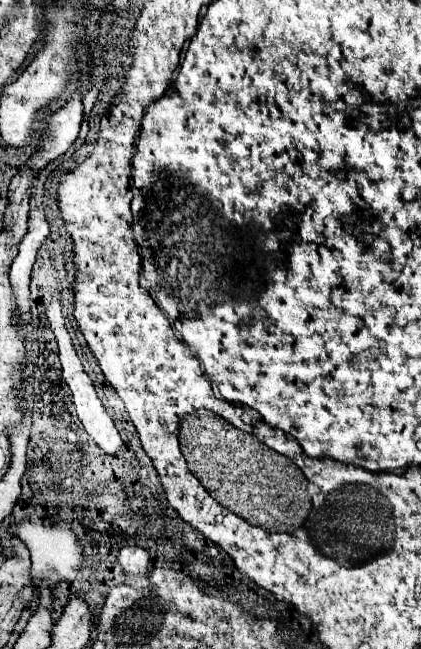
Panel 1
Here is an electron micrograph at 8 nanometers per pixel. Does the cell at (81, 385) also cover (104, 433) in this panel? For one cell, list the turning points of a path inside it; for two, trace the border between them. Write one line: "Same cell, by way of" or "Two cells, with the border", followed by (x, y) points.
Same cell, by way of (93, 409)

